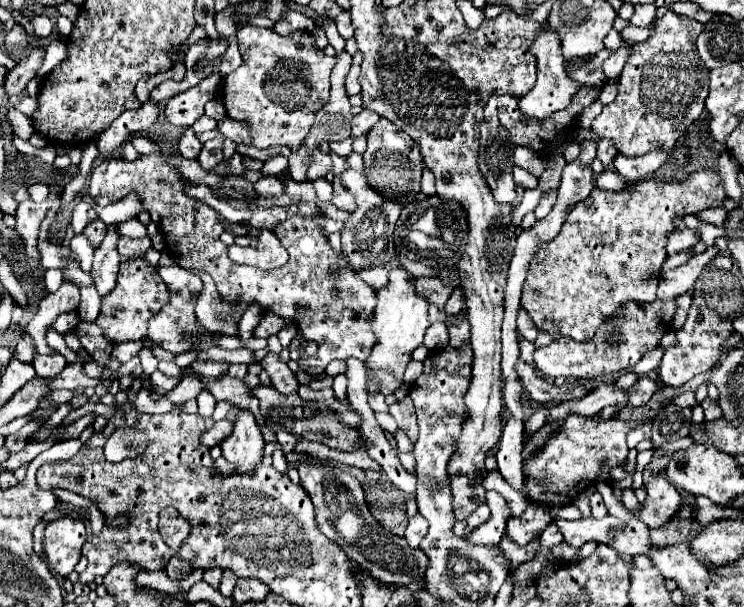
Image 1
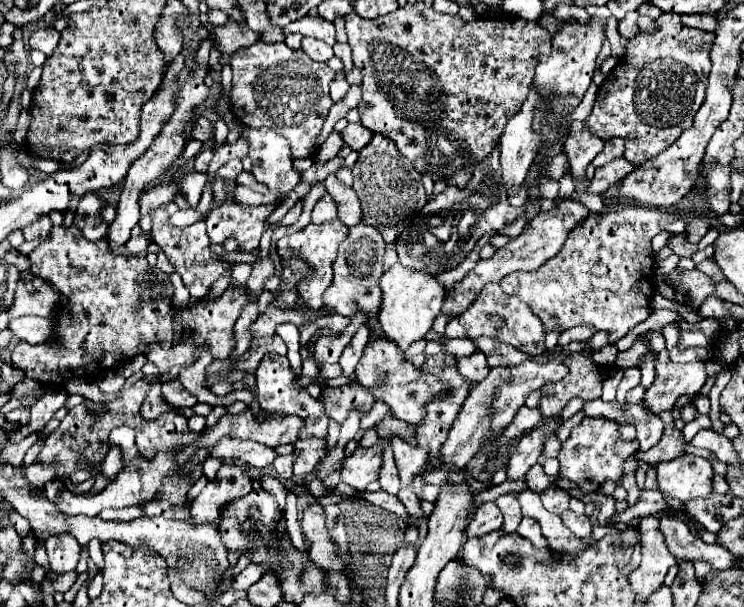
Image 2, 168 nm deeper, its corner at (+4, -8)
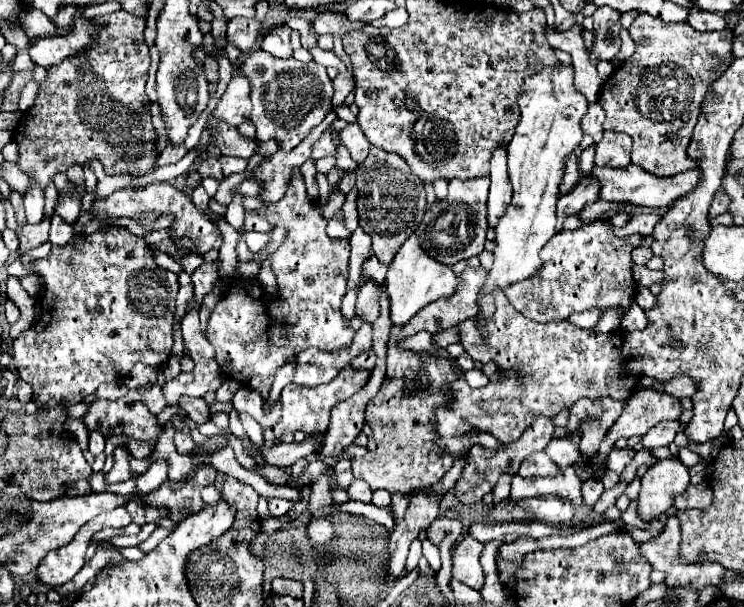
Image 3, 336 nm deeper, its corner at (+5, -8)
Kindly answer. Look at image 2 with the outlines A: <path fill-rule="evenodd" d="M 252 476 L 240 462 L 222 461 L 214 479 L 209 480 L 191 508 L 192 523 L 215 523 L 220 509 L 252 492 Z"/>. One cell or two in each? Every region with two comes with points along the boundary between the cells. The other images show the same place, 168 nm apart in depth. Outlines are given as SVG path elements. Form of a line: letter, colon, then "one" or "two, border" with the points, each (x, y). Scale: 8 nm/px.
A: one

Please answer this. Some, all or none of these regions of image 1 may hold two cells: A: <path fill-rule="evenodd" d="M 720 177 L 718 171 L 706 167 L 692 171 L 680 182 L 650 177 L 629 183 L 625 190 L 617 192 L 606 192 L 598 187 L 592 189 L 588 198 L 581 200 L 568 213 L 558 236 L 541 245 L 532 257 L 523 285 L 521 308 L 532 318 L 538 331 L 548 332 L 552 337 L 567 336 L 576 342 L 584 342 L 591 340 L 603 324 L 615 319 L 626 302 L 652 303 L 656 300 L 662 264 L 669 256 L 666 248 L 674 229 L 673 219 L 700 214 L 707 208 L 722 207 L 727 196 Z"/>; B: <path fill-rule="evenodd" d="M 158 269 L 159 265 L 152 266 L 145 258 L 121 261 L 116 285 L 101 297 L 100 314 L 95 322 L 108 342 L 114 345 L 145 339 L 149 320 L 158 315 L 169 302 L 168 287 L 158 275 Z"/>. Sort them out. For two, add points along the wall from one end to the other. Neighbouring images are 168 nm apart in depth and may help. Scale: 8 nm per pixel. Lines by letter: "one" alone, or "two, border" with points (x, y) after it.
A: one
B: one

